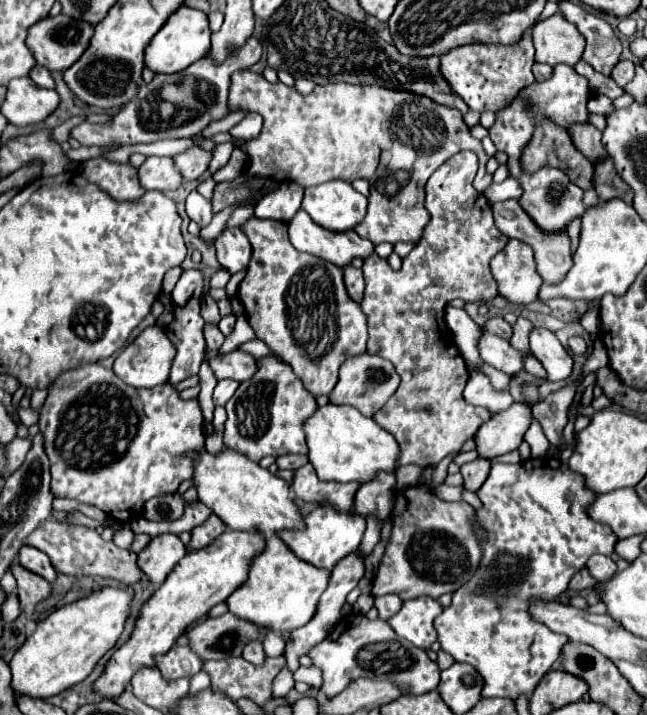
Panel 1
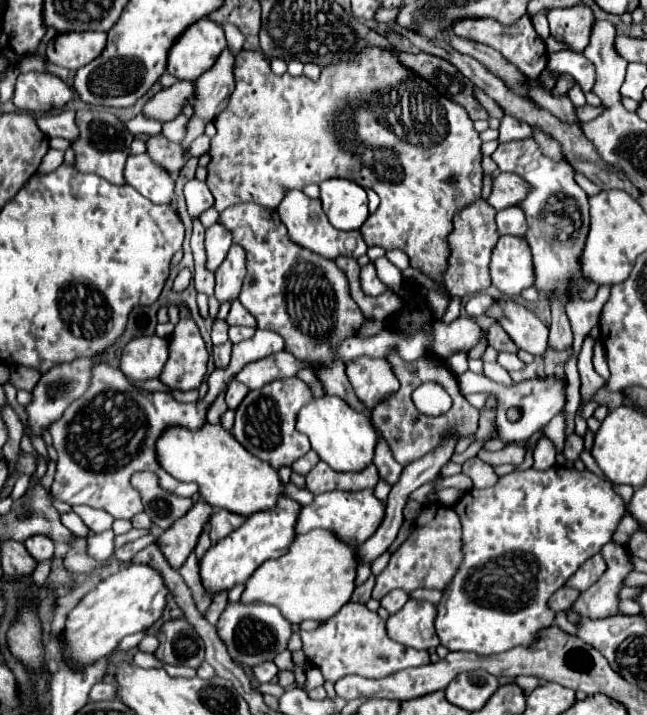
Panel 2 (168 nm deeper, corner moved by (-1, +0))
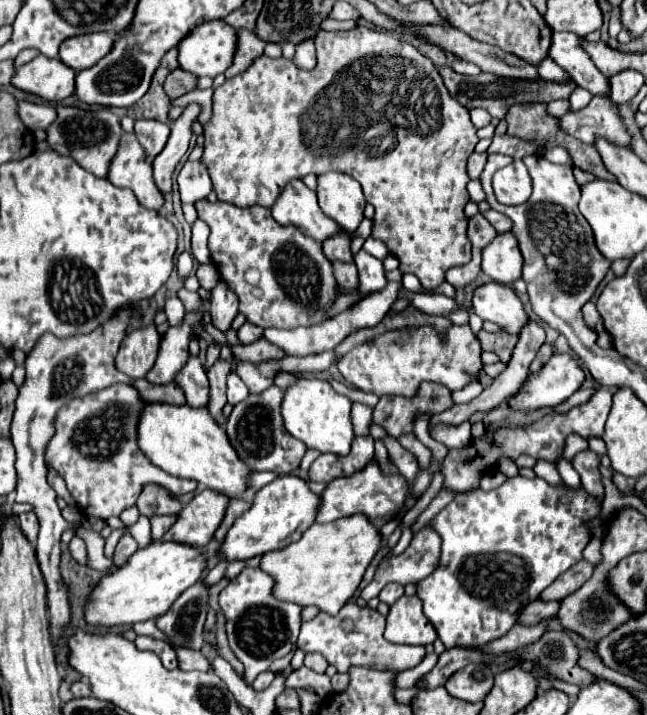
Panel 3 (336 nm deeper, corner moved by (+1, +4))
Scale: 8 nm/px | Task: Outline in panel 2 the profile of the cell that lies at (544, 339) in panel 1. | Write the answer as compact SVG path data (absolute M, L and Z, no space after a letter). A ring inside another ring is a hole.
M496 299L484 315L498 321L518 349L536 357L548 349L548 327L524 305L512 299Z

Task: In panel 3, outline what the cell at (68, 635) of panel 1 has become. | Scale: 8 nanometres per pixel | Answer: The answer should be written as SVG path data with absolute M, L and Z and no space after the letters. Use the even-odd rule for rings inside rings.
M150 543L138 549L122 567L114 573L106 573L94 591L88 595L84 607L84 619L90 627L110 629L114 625L134 625L138 621L158 619L172 603L194 585L204 569L206 561L200 549L192 549L180 543Z

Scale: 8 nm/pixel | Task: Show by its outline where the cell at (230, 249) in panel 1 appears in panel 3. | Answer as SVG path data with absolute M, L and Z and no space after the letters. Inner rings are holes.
M220 279L212 289L210 313L212 313L212 323L220 331L230 329L230 323L238 313L238 295L230 289L230 285L224 279Z

